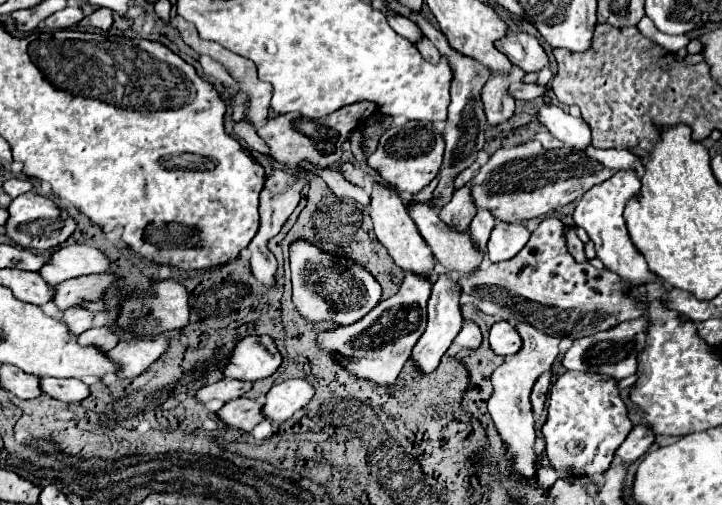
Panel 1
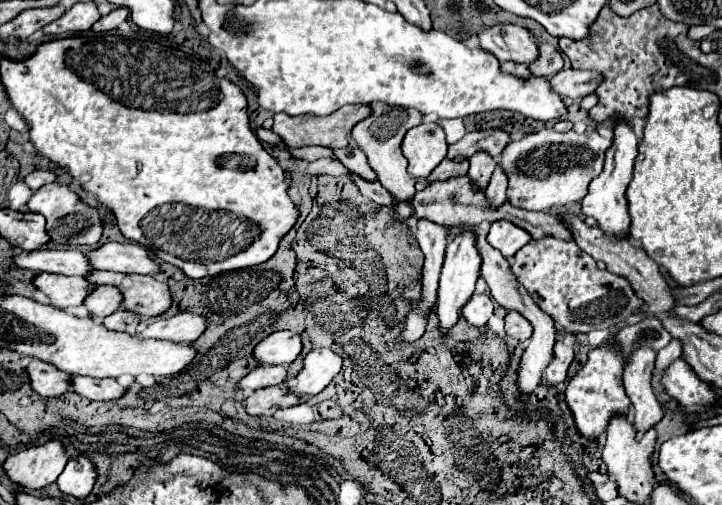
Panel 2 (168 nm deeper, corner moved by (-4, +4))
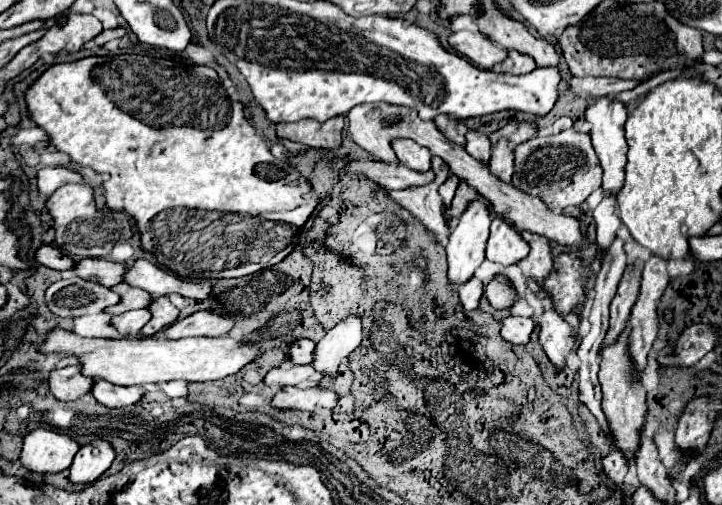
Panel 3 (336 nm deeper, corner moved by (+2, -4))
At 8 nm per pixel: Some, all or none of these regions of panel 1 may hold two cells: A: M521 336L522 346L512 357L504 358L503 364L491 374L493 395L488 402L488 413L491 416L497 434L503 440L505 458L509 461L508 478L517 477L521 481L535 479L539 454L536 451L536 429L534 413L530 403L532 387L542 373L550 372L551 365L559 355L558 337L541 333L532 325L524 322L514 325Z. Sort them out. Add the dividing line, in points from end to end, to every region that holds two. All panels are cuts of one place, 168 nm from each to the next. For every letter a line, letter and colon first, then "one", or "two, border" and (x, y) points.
A: one

